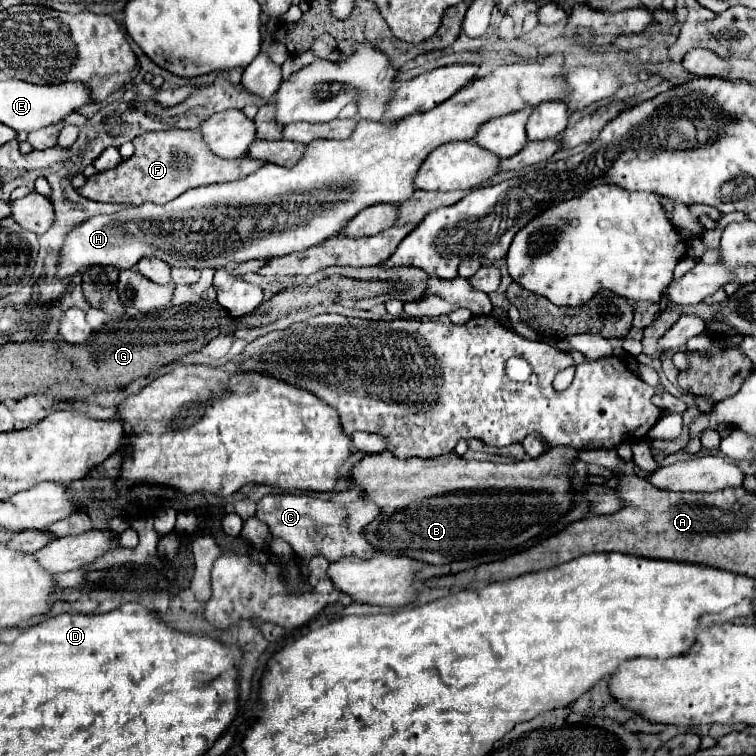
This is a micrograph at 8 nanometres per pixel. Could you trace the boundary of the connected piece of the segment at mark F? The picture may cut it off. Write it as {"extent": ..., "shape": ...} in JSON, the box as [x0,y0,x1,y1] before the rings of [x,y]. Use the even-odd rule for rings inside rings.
{"extent":[78,129,262,205],"shape":[[[172,129],[172,131],[144,133],[134,139],[134,147],[136,151],[130,159],[122,161],[110,171],[102,171],[88,177],[86,185],[78,189],[80,195],[104,203],[128,203],[128,205],[140,205],[144,201],[168,203],[192,187],[242,179],[262,165],[262,161],[250,159],[246,155],[238,159],[216,157],[204,145],[198,131]]]}

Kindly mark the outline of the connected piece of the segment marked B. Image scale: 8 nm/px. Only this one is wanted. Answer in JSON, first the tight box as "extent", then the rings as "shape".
{"extent":[352,451,592,563],"shape":[[[390,451],[366,455],[352,471],[352,479],[356,487],[362,487],[368,493],[368,499],[380,507],[380,519],[376,517],[366,529],[366,539],[374,545],[374,549],[406,555],[426,563],[452,563],[462,559],[478,559],[478,557],[498,557],[504,559],[508,555],[516,555],[526,547],[542,543],[550,539],[554,533],[560,533],[570,523],[576,523],[588,515],[592,515],[586,497],[578,497],[572,489],[572,473],[568,461],[558,461],[560,465],[550,469],[546,475],[528,477],[522,471],[522,463],[488,463],[488,461],[468,461],[464,457],[456,457],[456,453],[440,455],[436,459],[420,459],[408,457],[400,459]]]}

